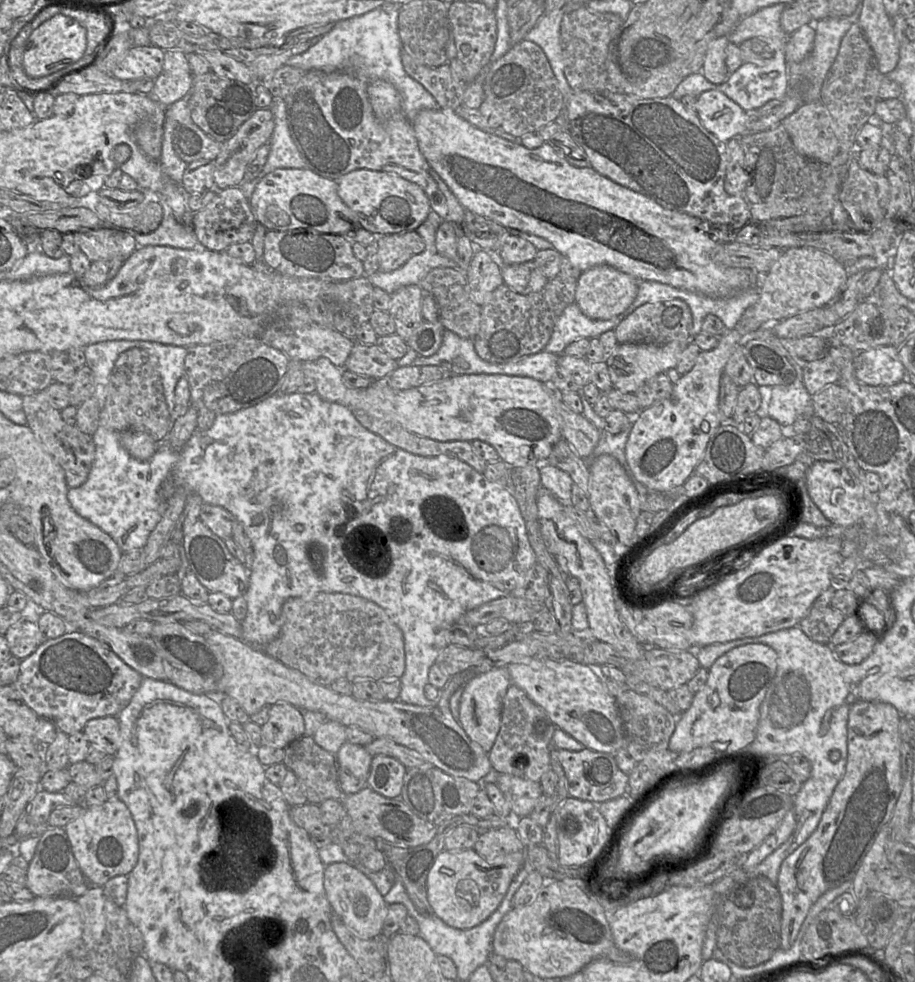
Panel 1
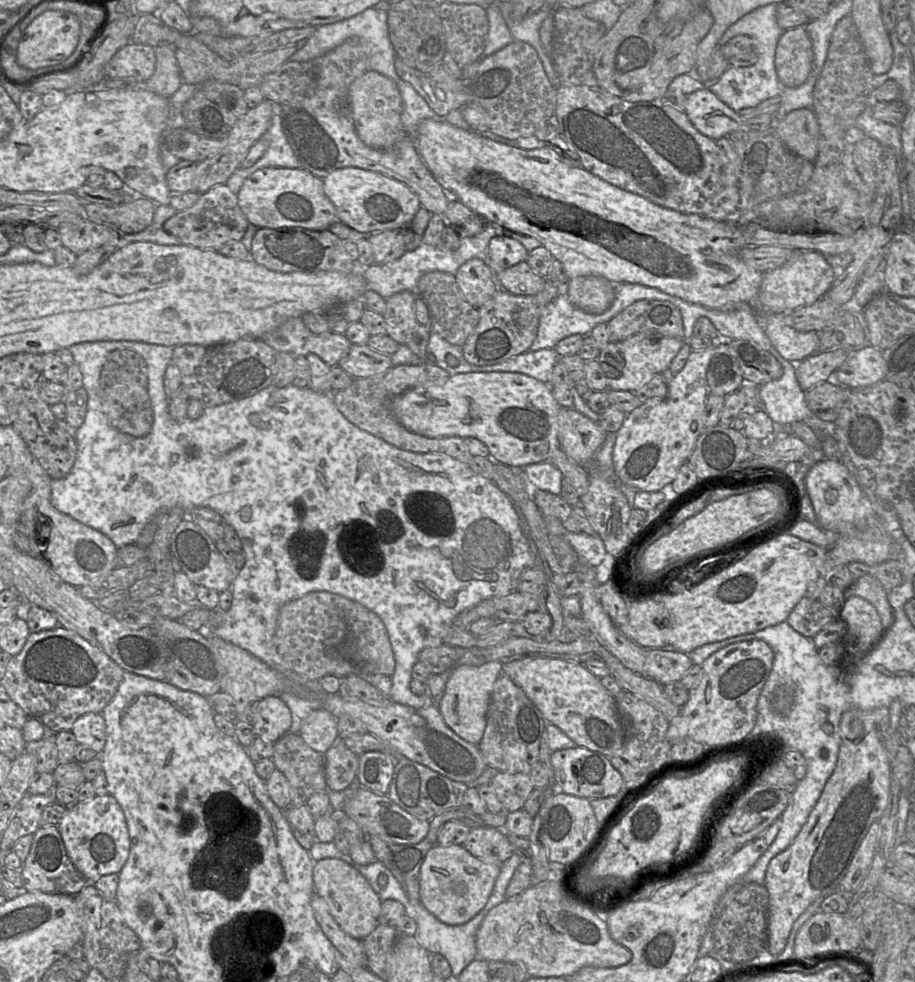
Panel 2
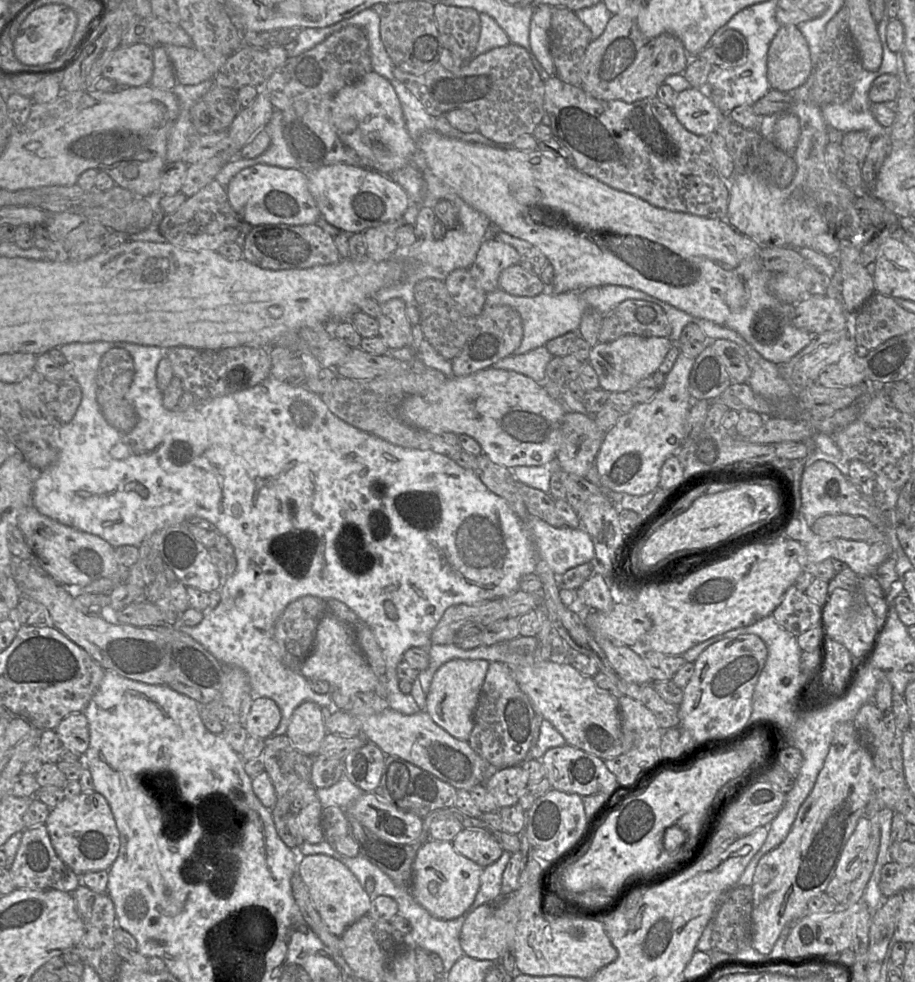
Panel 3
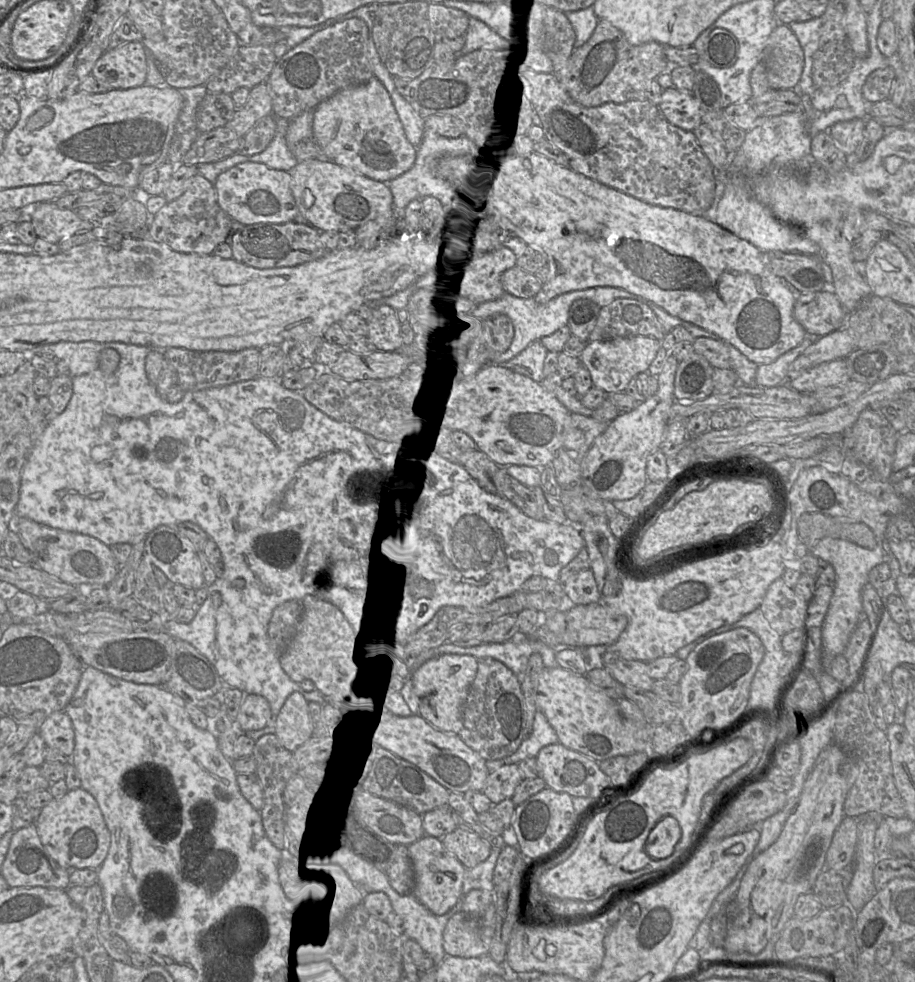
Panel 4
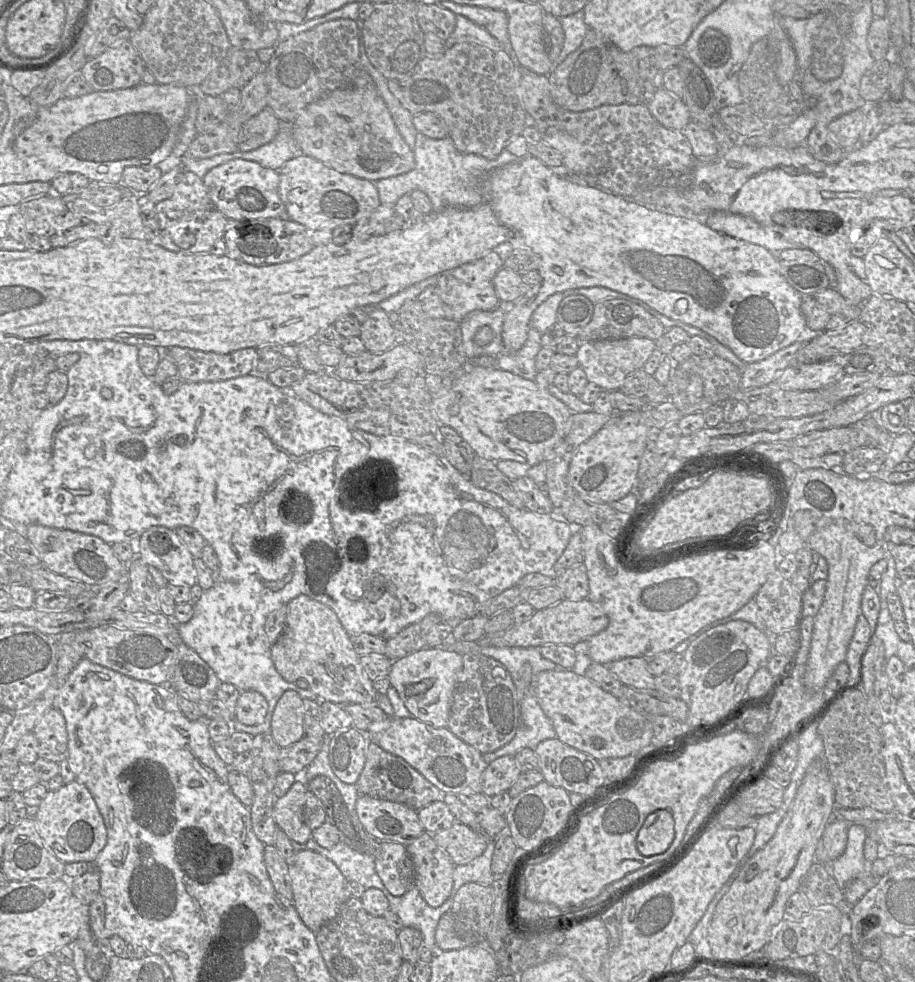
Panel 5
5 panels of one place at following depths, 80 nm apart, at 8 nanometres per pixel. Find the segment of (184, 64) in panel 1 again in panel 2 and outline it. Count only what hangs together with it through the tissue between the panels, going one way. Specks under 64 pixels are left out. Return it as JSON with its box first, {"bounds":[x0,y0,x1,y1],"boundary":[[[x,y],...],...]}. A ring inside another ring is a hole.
{"bounds":[146,45,183,98],"boundary":[[[162,45],[155,48],[155,55],[155,72],[146,81],[148,90],[170,98],[183,83],[175,49],[170,45]]]}

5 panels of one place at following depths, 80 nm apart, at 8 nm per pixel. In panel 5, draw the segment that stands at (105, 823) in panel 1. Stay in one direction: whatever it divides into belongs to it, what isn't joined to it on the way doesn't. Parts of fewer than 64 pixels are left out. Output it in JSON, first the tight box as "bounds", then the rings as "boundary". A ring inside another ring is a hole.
{"bounds":[33,780,107,864],"boundary":[[[77,780],[64,784],[56,791],[48,791],[37,806],[33,819],[46,848],[64,864],[94,864],[106,845],[107,830],[101,812],[90,791]]]}

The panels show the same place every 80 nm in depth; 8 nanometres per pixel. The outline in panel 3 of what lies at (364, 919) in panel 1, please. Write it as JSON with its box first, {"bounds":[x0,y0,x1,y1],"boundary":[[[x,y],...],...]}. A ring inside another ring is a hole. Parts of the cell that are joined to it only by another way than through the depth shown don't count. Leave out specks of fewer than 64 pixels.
{"bounds":[296,854,371,937],"boundary":[[[323,854],[300,856],[296,873],[307,887],[317,911],[332,934],[340,937],[348,927],[369,914],[371,896],[356,876],[339,860]]]}

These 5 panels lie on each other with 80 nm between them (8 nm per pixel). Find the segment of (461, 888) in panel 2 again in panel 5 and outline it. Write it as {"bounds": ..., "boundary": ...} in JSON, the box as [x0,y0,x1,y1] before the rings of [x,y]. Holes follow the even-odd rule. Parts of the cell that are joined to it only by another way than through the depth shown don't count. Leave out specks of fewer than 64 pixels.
{"bounds":[406,832,456,907],"boundary":[[[427,832],[414,839],[406,848],[415,871],[415,887],[430,907],[441,906],[453,896],[456,865],[437,845],[432,834]]]}

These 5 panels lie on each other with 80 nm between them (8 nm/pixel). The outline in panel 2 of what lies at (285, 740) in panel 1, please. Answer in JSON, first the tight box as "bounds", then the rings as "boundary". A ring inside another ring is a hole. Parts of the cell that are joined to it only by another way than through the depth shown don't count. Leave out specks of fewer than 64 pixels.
{"bounds":[252,696,291,744],"boundary":[[[268,696],[257,703],[252,725],[256,738],[274,744],[288,733],[291,723],[291,711],[279,696]]]}

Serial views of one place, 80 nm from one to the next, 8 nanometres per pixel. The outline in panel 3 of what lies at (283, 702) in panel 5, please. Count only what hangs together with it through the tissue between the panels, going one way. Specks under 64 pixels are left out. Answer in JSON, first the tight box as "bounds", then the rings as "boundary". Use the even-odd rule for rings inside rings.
{"bounds":[286,701,327,756],"boundary":[[[310,701],[303,702],[295,709],[286,731],[292,746],[310,756],[317,755],[327,734],[321,707]]]}

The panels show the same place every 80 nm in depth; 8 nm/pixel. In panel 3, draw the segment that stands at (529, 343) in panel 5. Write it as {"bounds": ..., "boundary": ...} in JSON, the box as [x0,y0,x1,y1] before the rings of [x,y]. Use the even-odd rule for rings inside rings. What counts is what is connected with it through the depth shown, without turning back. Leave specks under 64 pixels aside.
{"bounds":[491,346,553,385],"boundary":[[[541,346],[524,354],[503,358],[491,367],[516,371],[543,385],[547,364],[553,357],[546,346]]]}

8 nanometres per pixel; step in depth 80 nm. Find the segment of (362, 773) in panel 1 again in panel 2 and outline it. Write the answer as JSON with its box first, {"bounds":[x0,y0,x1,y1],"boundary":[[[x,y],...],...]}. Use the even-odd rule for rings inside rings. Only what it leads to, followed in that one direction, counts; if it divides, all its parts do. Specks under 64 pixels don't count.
{"bounds":[323,741,358,791],"boundary":[[[338,741],[323,755],[329,791],[342,791],[356,783],[358,755],[349,750],[341,741]]]}

